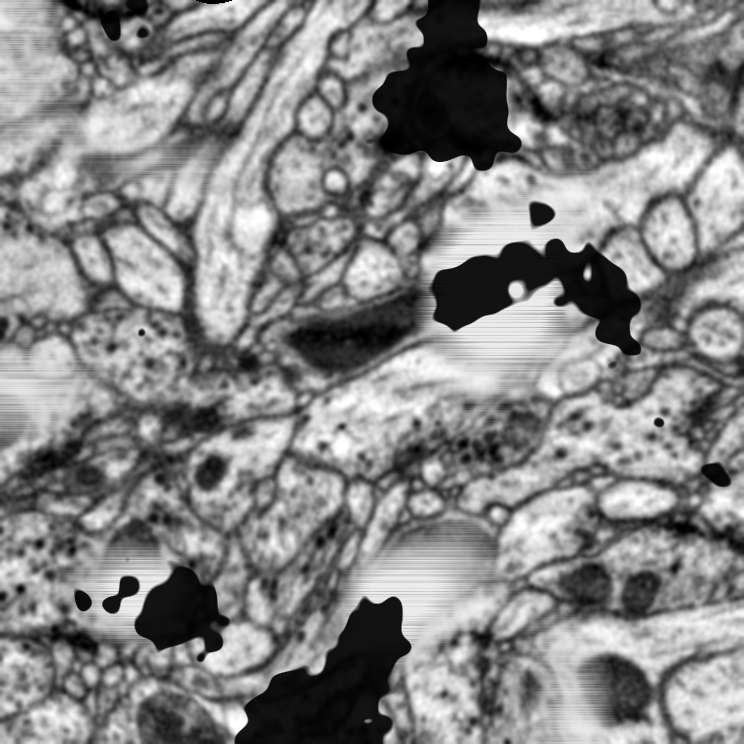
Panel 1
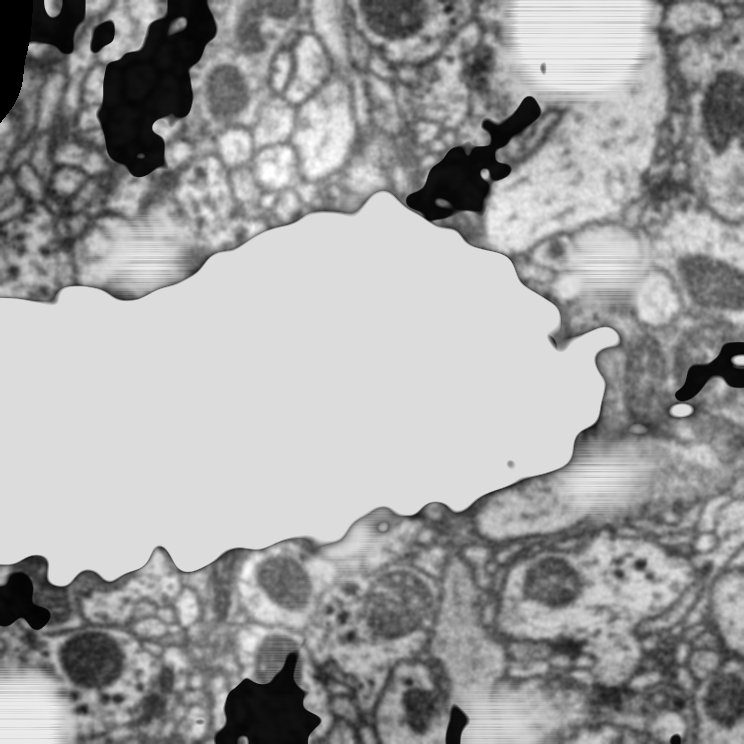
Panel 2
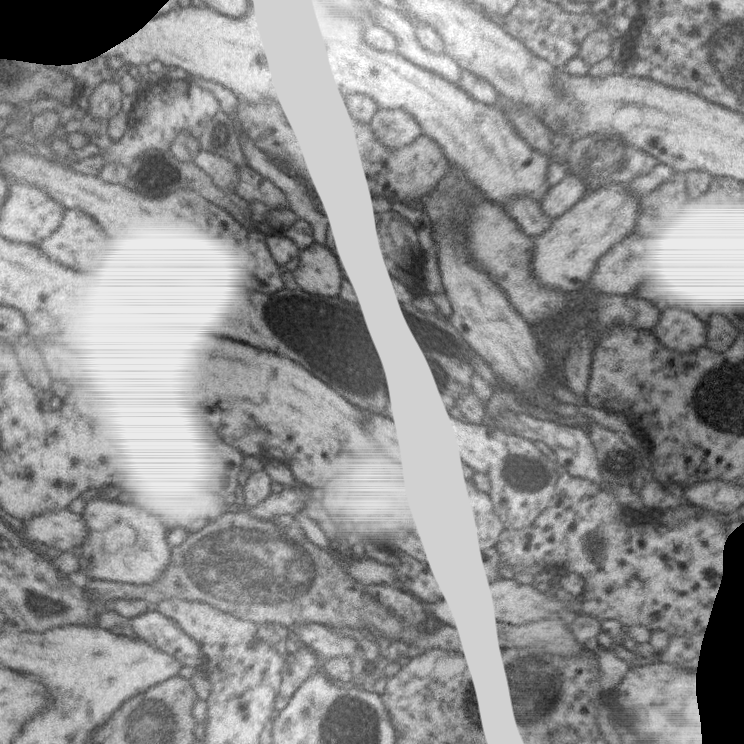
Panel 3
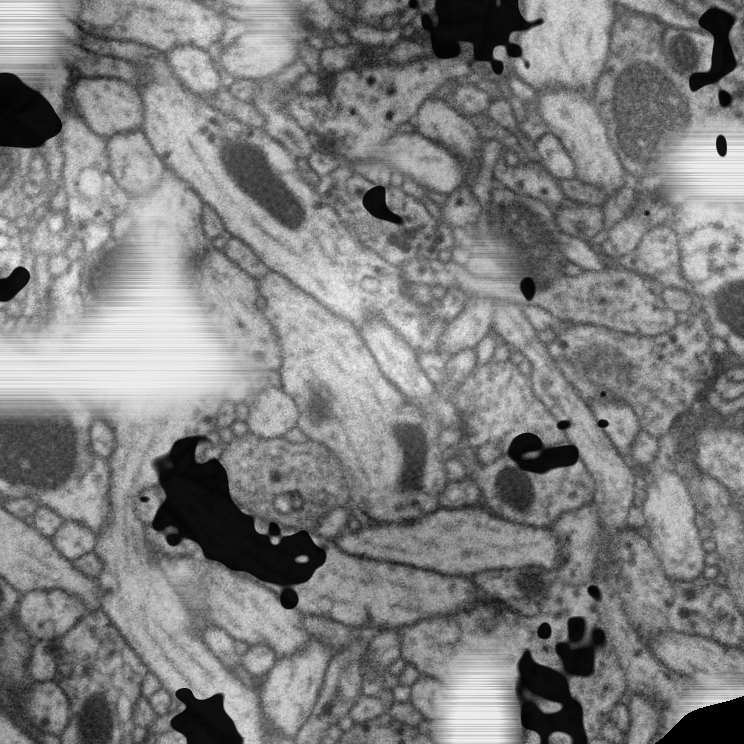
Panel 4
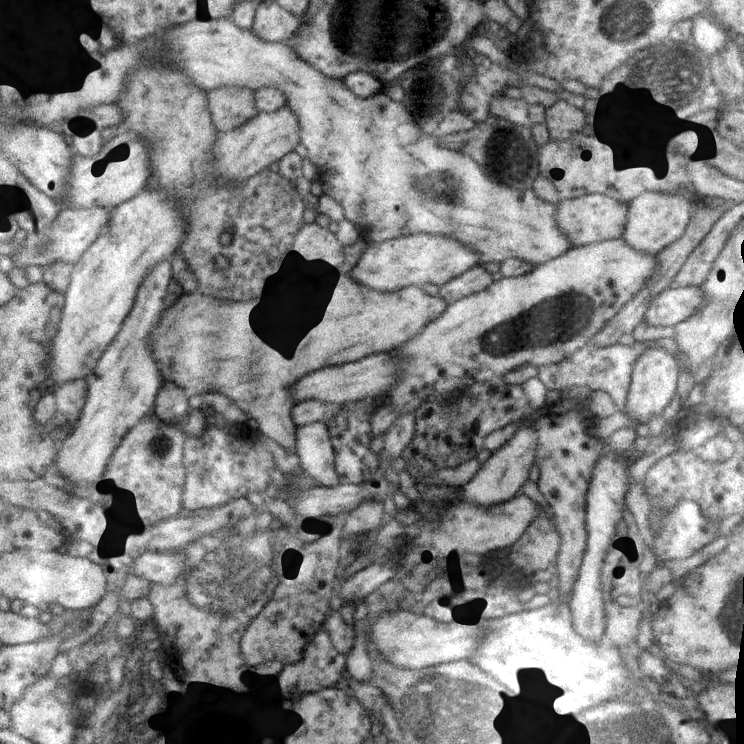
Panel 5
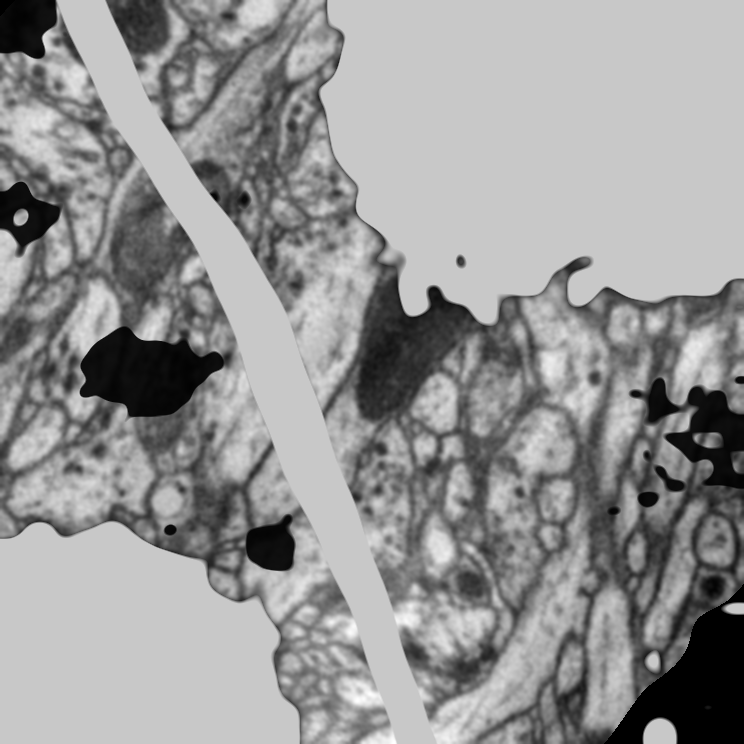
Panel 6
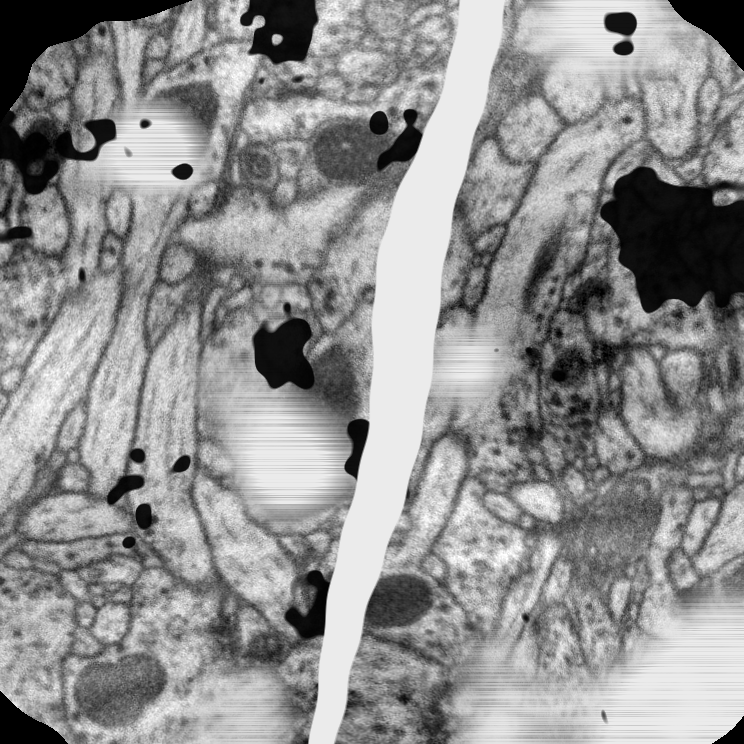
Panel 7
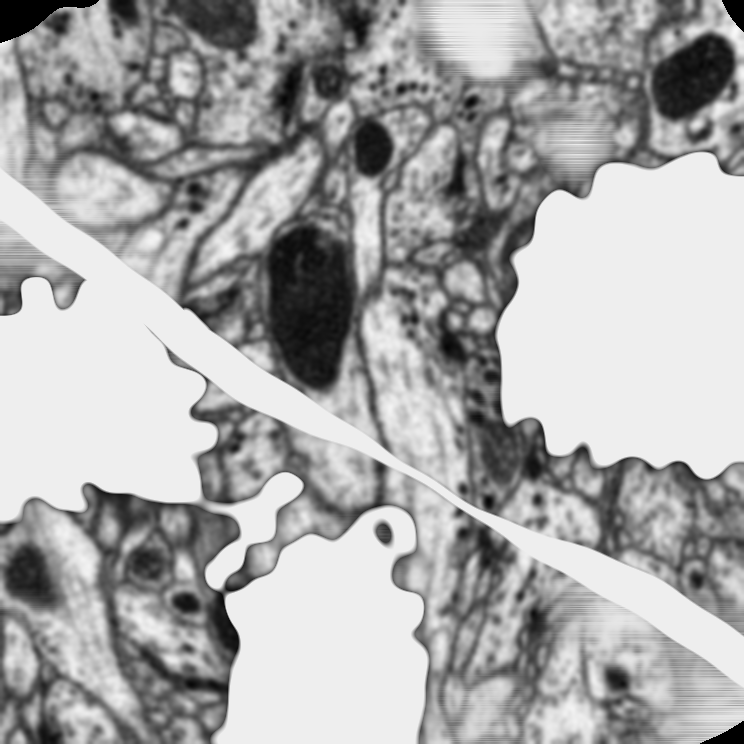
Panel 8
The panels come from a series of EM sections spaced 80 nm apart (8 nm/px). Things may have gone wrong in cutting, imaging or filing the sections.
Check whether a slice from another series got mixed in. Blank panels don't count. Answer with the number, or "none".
2

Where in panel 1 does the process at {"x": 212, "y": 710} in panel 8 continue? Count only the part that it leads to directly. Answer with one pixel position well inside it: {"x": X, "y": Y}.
{"x": 560, "y": 62}

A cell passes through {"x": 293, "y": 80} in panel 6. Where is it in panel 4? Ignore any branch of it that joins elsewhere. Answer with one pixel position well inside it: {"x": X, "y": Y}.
{"x": 670, "y": 512}

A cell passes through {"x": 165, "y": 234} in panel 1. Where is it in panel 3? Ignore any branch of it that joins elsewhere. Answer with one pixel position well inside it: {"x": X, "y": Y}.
{"x": 559, "y": 199}

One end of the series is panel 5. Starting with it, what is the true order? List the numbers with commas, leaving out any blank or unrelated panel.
5, 4, 7, 8, 3, 6, 1

